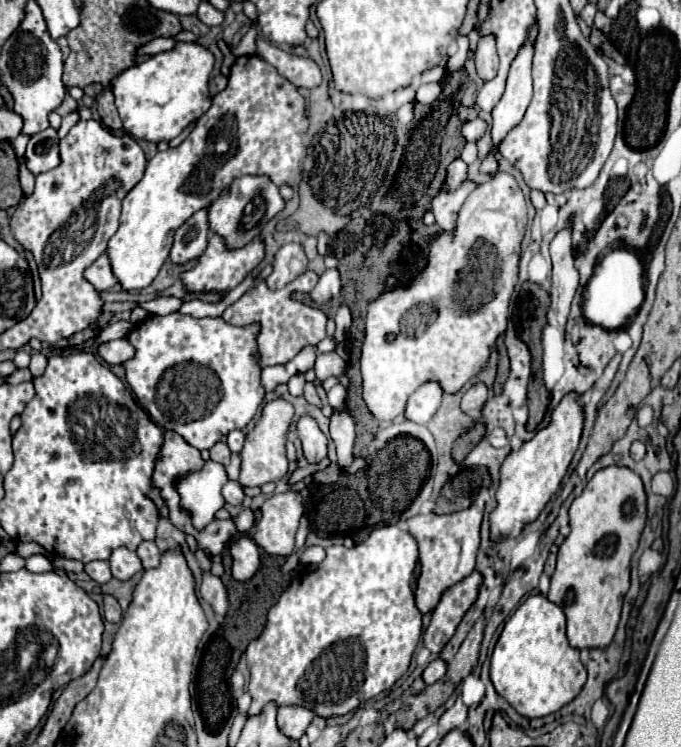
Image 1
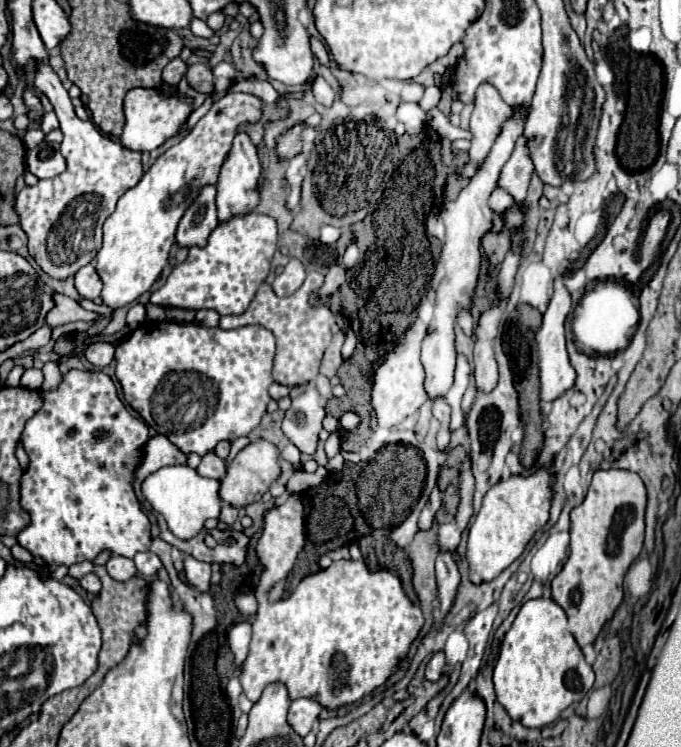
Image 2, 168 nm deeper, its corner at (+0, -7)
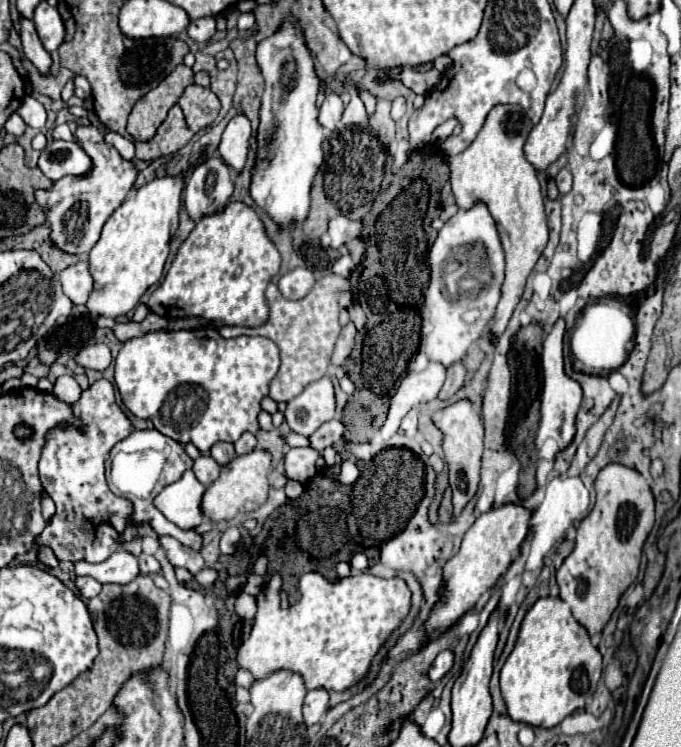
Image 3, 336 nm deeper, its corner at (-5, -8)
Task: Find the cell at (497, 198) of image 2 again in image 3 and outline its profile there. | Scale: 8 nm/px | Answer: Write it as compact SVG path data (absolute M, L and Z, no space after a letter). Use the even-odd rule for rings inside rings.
M494 105L474 143L460 155L448 159L450 183L458 207L468 209L476 199L482 199L498 225L502 247L506 253L506 275L500 289L502 295L490 325L492 343L496 343L498 337L504 333L518 301L522 299L526 279L548 243L544 197L536 179L536 171L526 161L522 151L530 129L532 121L524 113L524 109L520 109L520 105Z

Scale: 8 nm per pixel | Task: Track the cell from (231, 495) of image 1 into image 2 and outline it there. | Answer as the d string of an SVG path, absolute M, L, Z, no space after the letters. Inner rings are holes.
M223 504L221 514L219 514L219 520L225 522L225 524L229 524L229 526L233 526L237 522L237 518L239 518L239 510L233 508L233 506L229 506L229 504Z

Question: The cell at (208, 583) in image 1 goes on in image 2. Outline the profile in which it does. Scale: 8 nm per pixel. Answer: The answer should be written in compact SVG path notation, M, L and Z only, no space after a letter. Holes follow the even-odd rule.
M185 556L183 558L183 570L185 570L185 578L189 582L193 582L195 588L199 588L201 592L209 590L209 578L211 578L211 564L207 562L199 562L193 556Z

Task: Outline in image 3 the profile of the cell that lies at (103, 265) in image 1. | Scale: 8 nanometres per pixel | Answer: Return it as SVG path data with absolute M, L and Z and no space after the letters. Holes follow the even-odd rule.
M80 261L68 269L64 269L60 273L60 279L62 279L62 289L64 293L76 303L76 305L84 305L92 293L92 275L90 275L90 269L88 269L88 263L86 261Z

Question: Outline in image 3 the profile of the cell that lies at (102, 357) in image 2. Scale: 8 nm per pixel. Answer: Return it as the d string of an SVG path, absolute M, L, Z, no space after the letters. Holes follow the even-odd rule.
M98 343L98 345L88 345L84 347L78 355L76 355L76 361L82 365L82 367L90 367L90 369L96 369L96 371L104 371L112 357L110 357L110 349L108 345L104 343Z

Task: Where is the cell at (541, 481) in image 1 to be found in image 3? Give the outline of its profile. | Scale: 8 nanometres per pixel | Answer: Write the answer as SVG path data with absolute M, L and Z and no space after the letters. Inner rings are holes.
M506 503L502 507L492 507L476 519L476 523L464 535L460 551L444 567L446 587L442 589L442 601L436 603L426 623L426 633L430 635L430 639L436 639L438 633L454 625L458 617L472 609L476 601L496 585L500 575L508 571L512 555L520 551L520 545L528 535L530 517L532 509L526 509L520 503Z

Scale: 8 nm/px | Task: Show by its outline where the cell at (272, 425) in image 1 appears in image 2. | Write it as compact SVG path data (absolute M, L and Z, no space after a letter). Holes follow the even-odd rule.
M269 440L251 442L227 466L227 472L225 472L225 476L221 478L221 484L219 484L219 498L221 498L221 502L231 504L235 508L255 504L269 490L271 482L275 482L279 478L279 474L281 474L281 470L279 470L279 450L275 448L275 444L271 444Z

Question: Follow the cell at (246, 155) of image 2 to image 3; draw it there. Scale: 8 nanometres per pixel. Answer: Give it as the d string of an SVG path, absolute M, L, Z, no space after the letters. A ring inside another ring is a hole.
M236 115L228 123L228 127L222 135L218 153L220 153L220 157L224 157L224 161L228 161L228 167L232 167L234 173L242 173L242 169L246 165L248 151L250 151L250 137L252 137L250 121L244 115Z

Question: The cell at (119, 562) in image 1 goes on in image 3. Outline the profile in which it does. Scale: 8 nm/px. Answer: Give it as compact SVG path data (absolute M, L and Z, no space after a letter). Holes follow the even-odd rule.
M118 549L114 551L104 563L98 565L90 565L86 561L78 561L74 563L74 573L76 575L88 575L94 577L100 583L118 583L118 585L126 585L128 581L132 581L134 577L138 577L138 561L134 555Z

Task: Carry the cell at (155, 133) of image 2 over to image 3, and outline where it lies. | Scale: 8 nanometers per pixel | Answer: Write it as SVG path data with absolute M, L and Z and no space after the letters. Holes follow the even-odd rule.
M106 139L106 141L108 141L110 145L114 145L124 159L134 159L136 147L134 147L134 141L132 141L132 139Z

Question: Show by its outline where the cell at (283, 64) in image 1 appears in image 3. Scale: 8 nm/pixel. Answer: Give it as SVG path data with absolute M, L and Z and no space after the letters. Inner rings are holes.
M326 93L324 103L322 103L322 107L320 107L320 117L318 117L318 121L320 121L328 131L332 131L332 129L336 129L340 117L342 117L342 111L344 111L344 103L342 103L340 95L336 95L336 93Z

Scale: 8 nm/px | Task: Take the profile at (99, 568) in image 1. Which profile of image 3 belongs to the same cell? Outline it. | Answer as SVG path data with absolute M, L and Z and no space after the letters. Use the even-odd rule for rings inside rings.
M76 577L74 583L76 583L76 587L78 587L78 591L80 591L80 595L84 599L96 597L100 593L100 589L102 589L102 585L96 579L92 579L92 577Z

